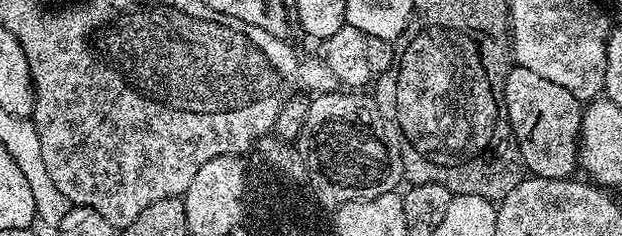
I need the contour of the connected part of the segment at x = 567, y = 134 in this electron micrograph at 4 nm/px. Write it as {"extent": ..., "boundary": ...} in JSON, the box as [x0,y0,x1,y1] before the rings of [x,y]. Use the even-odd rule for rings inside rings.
{"extent":[505,65,582,178],"boundary":[[[510,65],[505,81],[505,107],[526,171],[538,178],[571,178],[579,170],[582,99],[567,88],[531,72],[531,68]]]}

